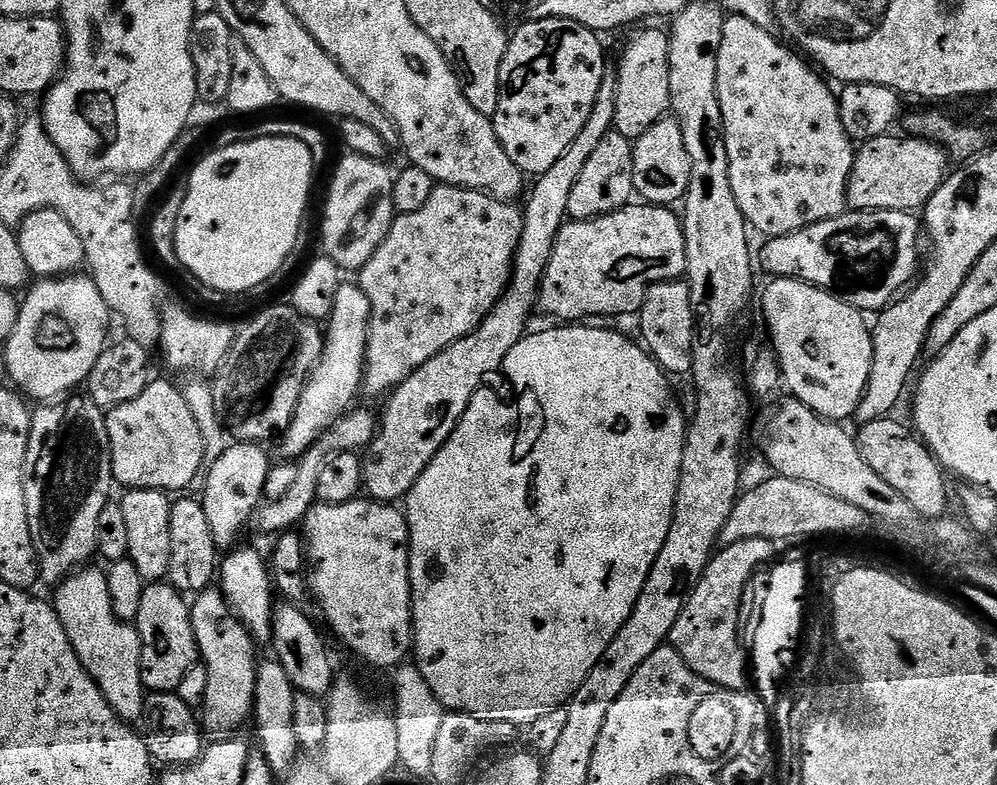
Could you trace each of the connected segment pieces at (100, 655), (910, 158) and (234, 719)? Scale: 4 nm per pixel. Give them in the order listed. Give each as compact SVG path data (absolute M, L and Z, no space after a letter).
M88 566L83 570L73 572L67 580L55 589L57 592L54 607L62 626L66 630L68 645L78 654L78 658L90 674L90 678L94 678L94 682L102 690L108 705L118 713L121 720L136 722L143 717L144 697L146 695L140 673L140 635L136 633L136 629L131 623L116 619L114 610L110 606L107 575L101 569L99 572L98 569L92 567Z
M896 135L866 140L856 148L852 181L848 183L848 203L855 211L915 213L948 179L950 157L939 144Z
M209 586L191 601L192 625L194 638L198 642L200 660L206 666L207 685L206 698L202 709L202 724L205 729L216 734L236 734L244 723L251 721L256 707L256 660L257 641L246 630L246 626L232 613L219 587Z

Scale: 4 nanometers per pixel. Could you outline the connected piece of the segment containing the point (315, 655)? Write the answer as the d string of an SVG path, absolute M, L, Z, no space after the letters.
M280 602L272 613L272 638L270 646L276 650L274 658L279 661L282 670L290 674L290 682L297 692L305 692L311 696L327 697L332 691L332 660L328 657L328 648L320 637L318 629L312 625L310 617L304 613L303 607Z

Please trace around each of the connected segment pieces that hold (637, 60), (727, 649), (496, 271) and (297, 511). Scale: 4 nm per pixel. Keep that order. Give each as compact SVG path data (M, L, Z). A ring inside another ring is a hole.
M644 26L632 36L632 41L624 48L620 56L618 90L614 108L615 131L623 134L628 140L635 141L650 126L665 119L672 107L670 98L670 42L669 33L660 28ZM644 28L644 29L643 29Z
M746 538L742 542L723 545L713 555L712 561L706 566L702 578L696 583L696 589L688 596L682 614L678 614L678 622L674 622L674 630L670 637L670 647L684 659L686 666L694 670L702 678L706 678L717 689L728 692L745 691L750 676L746 671L746 652L740 649L740 603L744 600L744 591L752 580L752 575L776 552L777 545L762 538Z
M442 184L436 187L434 194L430 194L430 198L426 201L426 206L422 206L422 210L414 210L414 214L406 214L405 216L397 215L393 219L382 246L378 246L378 250L374 250L370 262L366 262L366 266L359 269L358 272L360 289L364 291L366 298L370 302L368 345L365 348L366 358L364 359L364 381L362 383L362 392L365 397L367 395L382 395L381 397L383 397L385 394L391 393L412 372L418 371L423 364L430 362L430 358L434 358L454 342L469 336L483 322L490 314L493 306L500 301L504 291L508 289L508 282L512 279L514 254L518 250L518 242L523 229L524 213L515 203L499 200L493 196L486 195L484 192L476 192L472 188L455 188L449 184Z
M358 408L349 411L348 415L343 416L322 439L316 441L315 446L309 452L305 452L303 456L299 457L298 478L294 481L294 486L290 486L290 490L286 490L286 494L282 494L282 498L264 500L251 518L250 528L268 536L271 532L283 534L303 525L305 514L318 502L316 499L318 474L322 471L324 461L335 452L356 452L357 450L367 449L376 436L378 431L377 413L375 416L374 413L367 412L364 408Z

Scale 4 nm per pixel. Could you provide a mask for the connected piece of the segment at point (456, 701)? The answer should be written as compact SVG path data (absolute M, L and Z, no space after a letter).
M556 326L560 328L548 328L545 332L533 331L531 334L525 334L506 354L502 376L508 379L508 384L512 387L512 392L516 397L512 404L504 404L504 400L489 386L482 386L470 398L470 406L466 406L466 414L458 422L454 434L446 438L442 450L434 454L430 466L422 470L418 482L408 491L406 499L402 504L402 511L405 520L408 521L408 553L410 554L410 586L412 587L412 647L414 649L414 663L416 669L426 678L430 690L434 690L434 698L451 712L465 712L466 715L473 715L474 718L493 720L494 722L510 722L517 726L530 726L542 718L542 714L550 714L550 710L567 705L572 695L586 682L586 674L598 666L602 654L606 654L606 646L614 642L618 630L626 626L626 618L634 610L638 602L638 594L642 594L642 586L646 586L646 578L654 566L654 558L658 558L658 550L666 542L666 534L670 534L670 522L674 518L674 502L678 498L678 478L682 474L682 454L684 453L684 434L686 431L686 415L680 409L680 404L676 401L676 396L672 393L670 377L667 372L661 368L660 363L648 353L647 348L641 346L635 339L631 340L628 336L623 336L620 332L611 332L608 328L580 328L584 326Z

